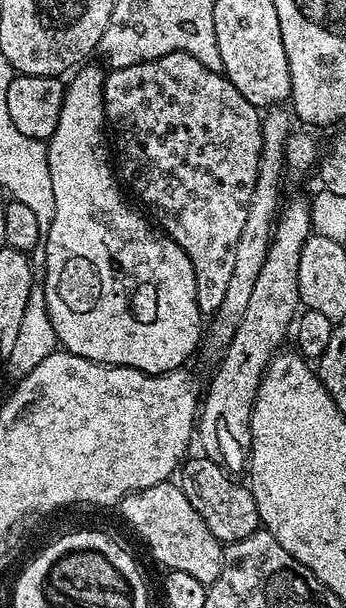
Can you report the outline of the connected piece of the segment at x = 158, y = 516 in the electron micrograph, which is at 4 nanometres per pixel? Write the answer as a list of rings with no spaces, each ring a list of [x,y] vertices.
[[[167,481],[152,485],[143,491],[125,495],[120,504],[126,523],[142,538],[144,546],[158,563],[163,563],[166,571],[189,573],[196,581],[211,584],[220,577],[222,568],[222,548],[224,544],[212,537],[212,529],[204,525],[204,517],[192,509],[188,497],[184,497],[177,482]]]

